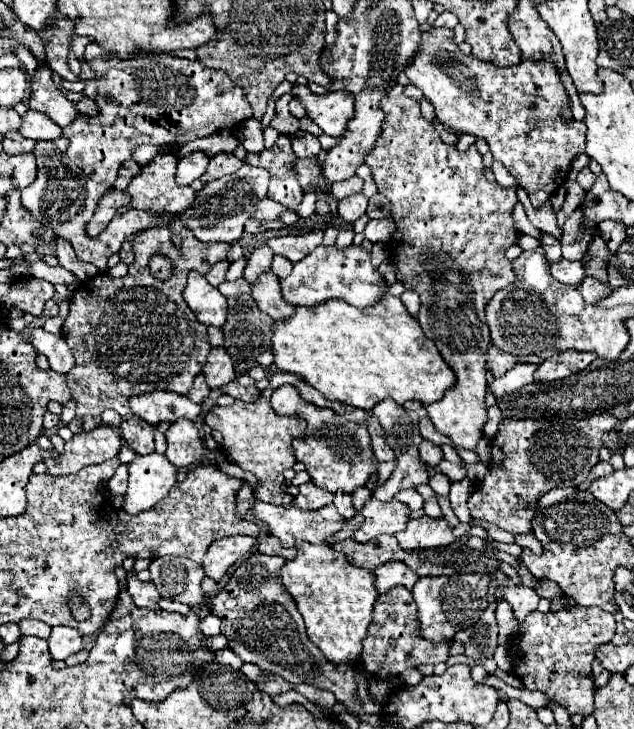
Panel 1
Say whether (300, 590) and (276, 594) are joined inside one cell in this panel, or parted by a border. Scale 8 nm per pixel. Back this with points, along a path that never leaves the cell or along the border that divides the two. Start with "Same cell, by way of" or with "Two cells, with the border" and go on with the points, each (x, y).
Two cells, with the border (286, 560), (279, 573), (280, 580), (291, 594), (291, 597), (296, 601), (297, 609), (303, 616), (309, 639), (331, 663), (334, 663)

